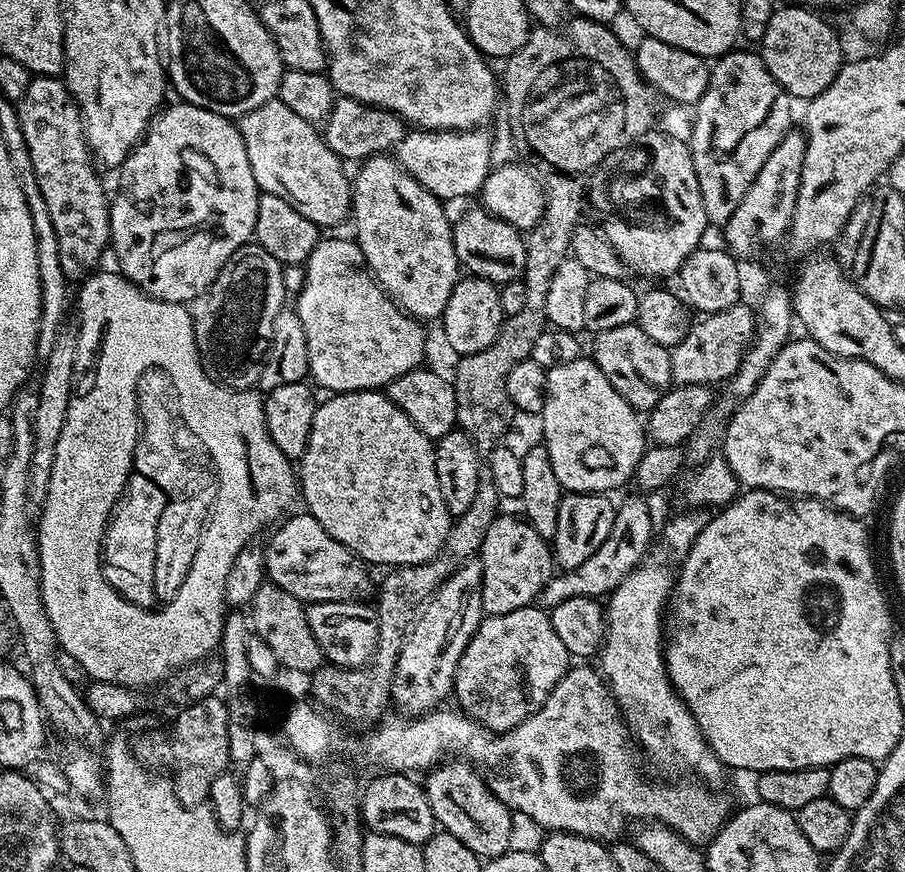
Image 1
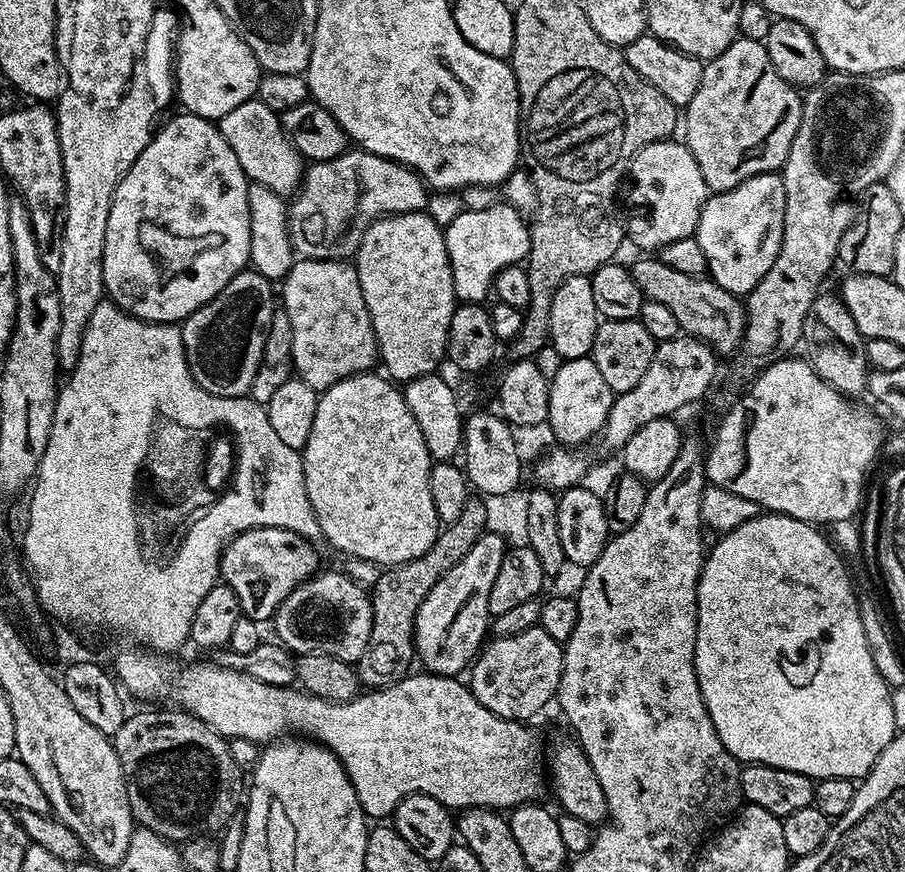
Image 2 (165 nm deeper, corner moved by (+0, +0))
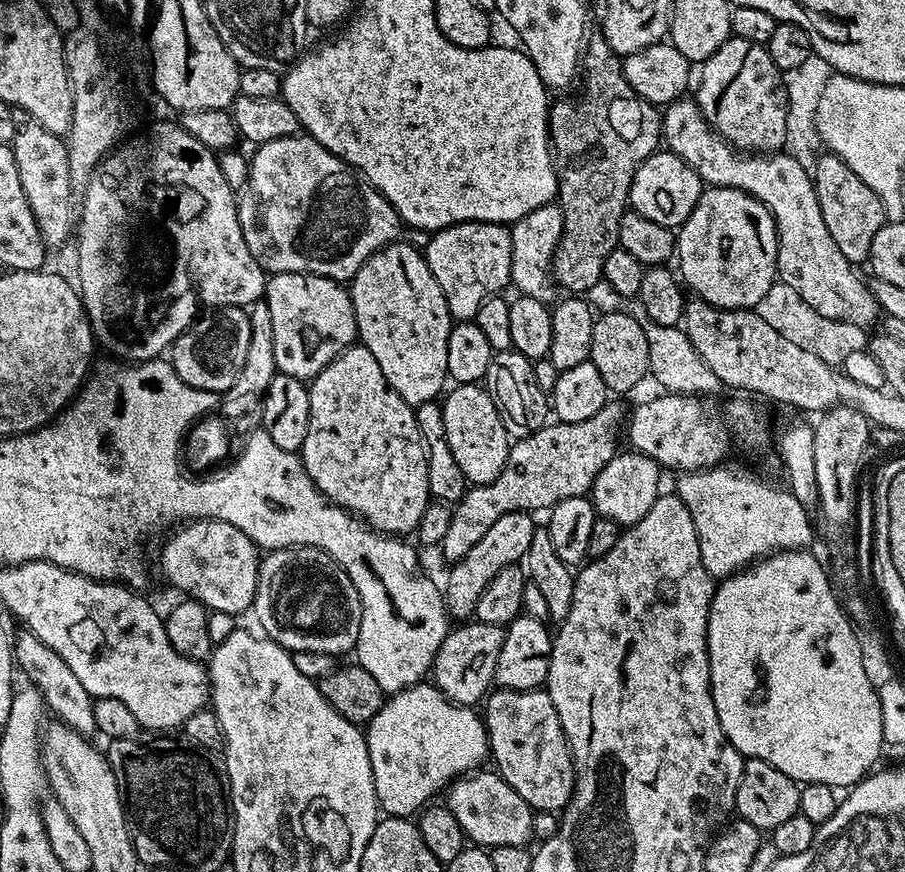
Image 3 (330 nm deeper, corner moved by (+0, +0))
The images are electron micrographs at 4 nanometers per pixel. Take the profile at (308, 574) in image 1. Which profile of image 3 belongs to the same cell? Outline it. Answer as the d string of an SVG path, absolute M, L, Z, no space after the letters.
M193 520L172 534L160 552L160 572L178 591L184 592L180 594L213 612L235 617L252 608L262 552L247 534L221 520Z

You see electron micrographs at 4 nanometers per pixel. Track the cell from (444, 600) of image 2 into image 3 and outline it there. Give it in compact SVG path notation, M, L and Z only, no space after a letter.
M526 512L506 514L506 518L498 518L490 530L486 530L479 542L474 542L470 550L461 560L455 561L448 572L448 585L443 585L444 605L448 607L449 617L464 622L475 613L478 606L478 598L482 598L482 590L490 586L494 574L502 570L507 564L517 563L521 558L527 557L530 550L530 538L534 538L534 530L538 527L537 521Z

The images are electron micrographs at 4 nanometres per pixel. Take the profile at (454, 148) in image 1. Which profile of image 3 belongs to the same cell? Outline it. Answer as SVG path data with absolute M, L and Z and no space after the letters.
M297 134L287 136L286 138L278 138L271 140L265 144L259 145L255 149L254 154L251 153L251 168L248 174L248 182L242 192L242 199L239 201L240 225L242 226L242 234L246 238L246 246L250 250L250 254L264 269L265 273L275 274L277 272L312 272L316 276L325 276L331 280L341 282L351 281L356 271L370 259L378 250L382 250L387 244L395 244L401 239L400 228L402 229L402 221L400 215L394 210L394 206L390 206L390 202L382 193L363 179L355 168L351 168L349 164L342 158L338 158L330 150L326 150L326 146L319 144L313 136L307 134Z

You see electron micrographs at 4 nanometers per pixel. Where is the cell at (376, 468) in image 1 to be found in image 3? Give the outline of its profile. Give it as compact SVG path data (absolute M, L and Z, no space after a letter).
M362 346L346 349L334 362L327 364L308 384L310 426L306 442L298 453L306 466L306 474L316 483L316 489L339 508L346 508L360 517L370 528L397 538L415 533L422 510L430 502L428 481L428 449L418 430L413 405L407 404L386 382L386 374Z

